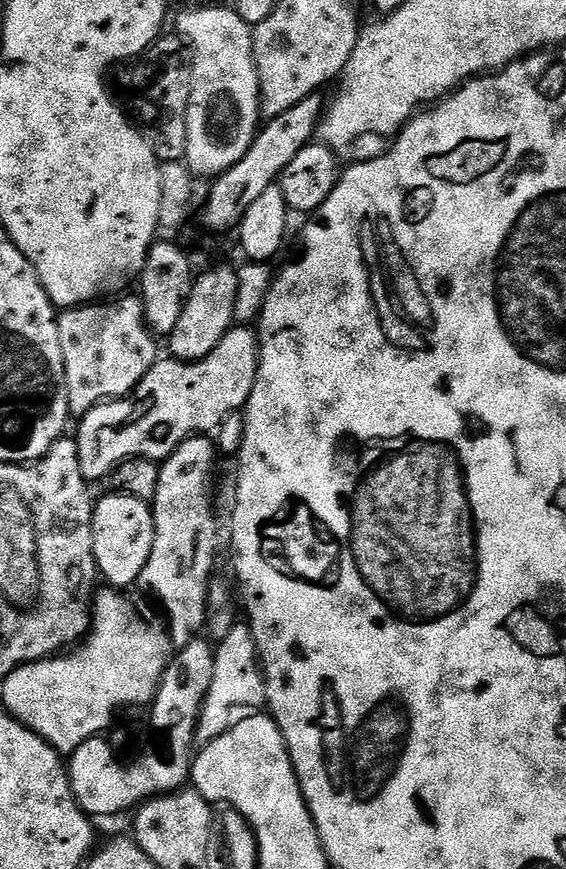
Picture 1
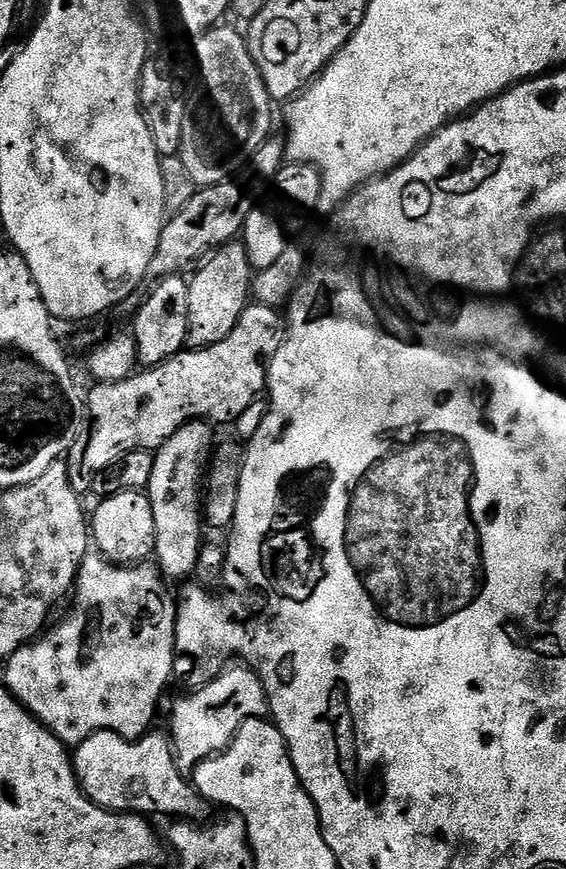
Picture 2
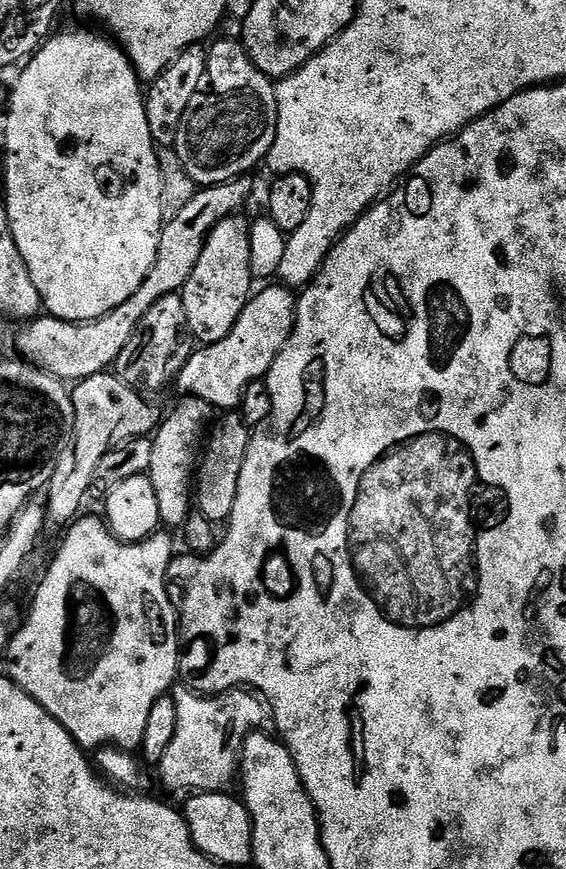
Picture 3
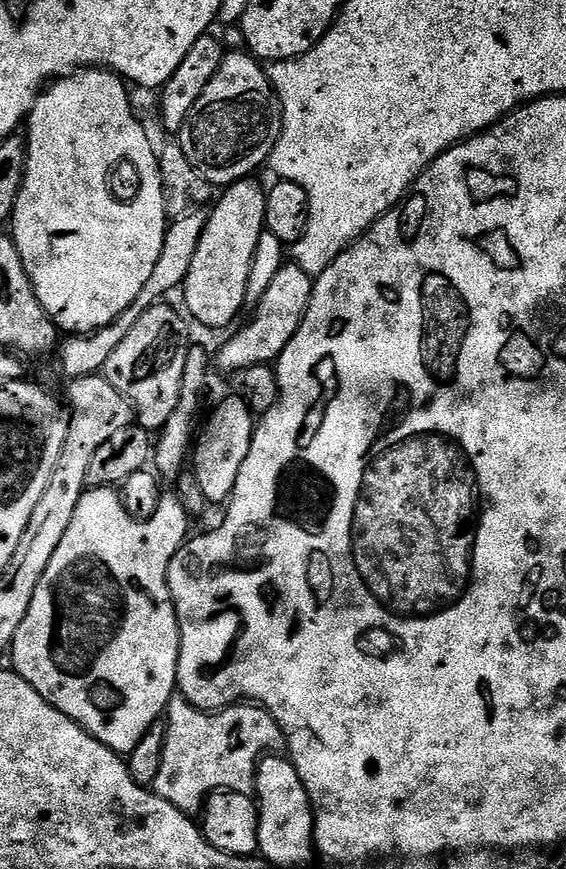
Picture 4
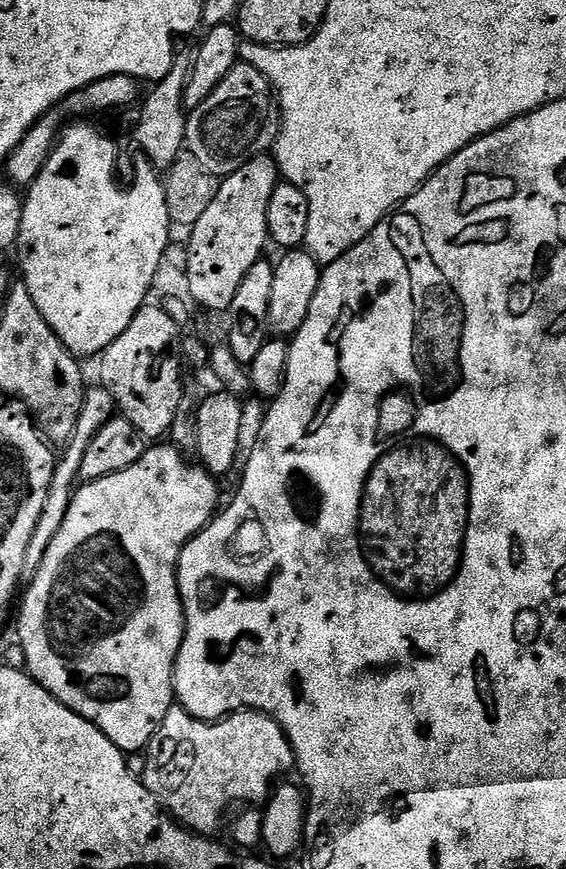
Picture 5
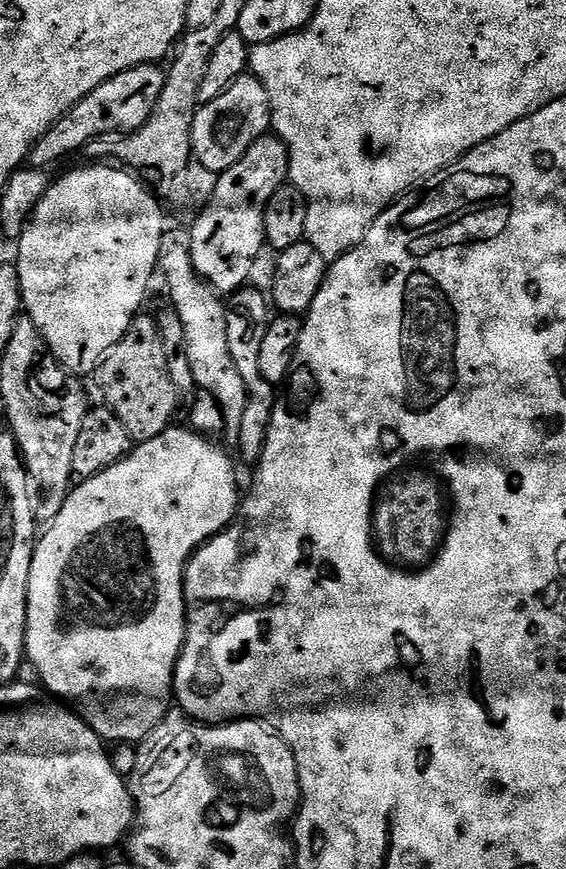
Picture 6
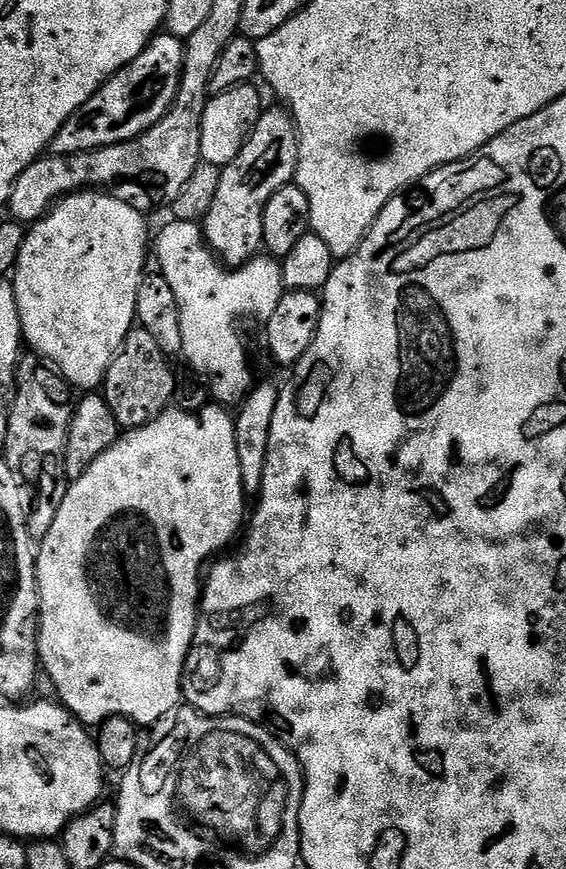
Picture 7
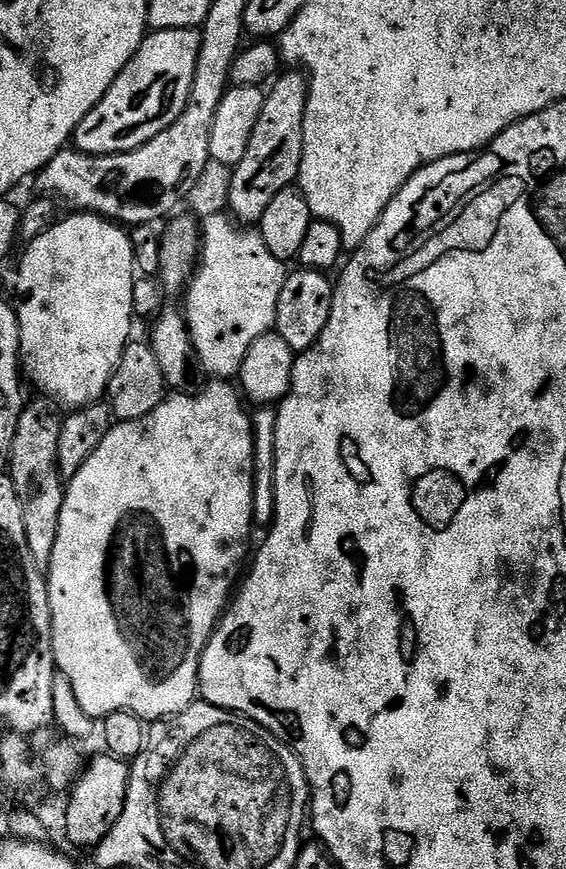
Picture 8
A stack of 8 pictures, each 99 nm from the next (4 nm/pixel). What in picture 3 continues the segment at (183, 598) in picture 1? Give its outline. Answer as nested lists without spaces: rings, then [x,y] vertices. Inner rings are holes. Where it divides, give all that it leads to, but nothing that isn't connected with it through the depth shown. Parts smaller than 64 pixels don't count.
[[[184,396],[181,401],[169,416],[167,413],[161,419],[160,427],[151,437],[152,453],[147,470],[147,476],[154,484],[154,491],[158,496],[161,525],[169,529],[179,529],[194,511],[194,473],[198,467],[198,453],[214,420],[212,405],[202,398]]]

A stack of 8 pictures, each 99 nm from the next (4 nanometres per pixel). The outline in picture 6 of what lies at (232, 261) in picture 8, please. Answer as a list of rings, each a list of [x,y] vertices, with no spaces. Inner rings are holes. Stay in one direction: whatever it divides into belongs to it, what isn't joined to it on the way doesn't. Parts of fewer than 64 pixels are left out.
[[[165,231],[160,247],[158,272],[161,277],[164,275],[164,284],[172,291],[171,307],[175,308],[178,318],[182,318],[182,326],[186,330],[186,354],[190,358],[190,370],[194,370],[194,382],[197,389],[209,391],[217,400],[221,414],[224,415],[223,435],[228,435],[230,441],[236,442],[238,441],[238,430],[242,430],[242,414],[246,410],[248,391],[246,382],[242,382],[242,378],[234,366],[234,358],[230,358],[230,346],[226,346],[225,301],[213,292],[194,270],[192,255],[188,253],[188,240],[185,233],[183,236],[180,232]]]

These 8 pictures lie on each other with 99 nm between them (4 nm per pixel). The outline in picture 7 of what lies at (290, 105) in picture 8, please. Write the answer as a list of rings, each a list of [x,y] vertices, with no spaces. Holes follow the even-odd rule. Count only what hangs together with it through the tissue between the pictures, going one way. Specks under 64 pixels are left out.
[[[283,107],[261,111],[248,141],[230,163],[220,168],[218,194],[202,221],[204,240],[221,264],[238,268],[261,251],[262,210],[282,186],[293,183],[298,166],[296,123]]]

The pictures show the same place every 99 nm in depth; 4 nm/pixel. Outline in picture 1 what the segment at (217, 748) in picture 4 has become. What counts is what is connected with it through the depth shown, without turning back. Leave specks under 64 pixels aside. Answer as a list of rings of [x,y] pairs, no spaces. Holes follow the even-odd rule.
[[[235,626],[215,645],[216,661],[214,678],[210,682],[209,692],[201,706],[197,719],[195,743],[203,746],[214,742],[220,735],[226,734],[248,716],[259,713],[265,707],[264,674],[258,659],[256,644],[252,640],[252,630],[247,626]]]

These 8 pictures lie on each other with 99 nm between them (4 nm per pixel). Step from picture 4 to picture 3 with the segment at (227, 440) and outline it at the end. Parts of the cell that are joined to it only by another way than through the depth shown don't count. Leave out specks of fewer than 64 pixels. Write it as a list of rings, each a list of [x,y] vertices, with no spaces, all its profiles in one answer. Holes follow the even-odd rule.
[[[236,412],[225,413],[224,418],[217,419],[207,437],[198,467],[196,471],[196,508],[206,519],[213,524],[225,523],[232,515],[234,502],[237,501],[238,478],[241,476],[242,466],[244,465],[245,455],[248,452],[251,440],[251,429],[243,420],[243,417]]]

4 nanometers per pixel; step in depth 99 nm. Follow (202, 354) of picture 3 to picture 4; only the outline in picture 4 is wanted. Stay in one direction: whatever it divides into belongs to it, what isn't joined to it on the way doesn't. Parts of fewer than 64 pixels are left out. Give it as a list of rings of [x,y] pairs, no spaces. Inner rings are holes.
[[[286,262],[280,267],[278,274],[274,274],[270,281],[266,294],[262,294],[262,298],[254,305],[253,312],[256,313],[252,321],[245,328],[237,327],[237,332],[221,346],[220,353],[214,356],[215,367],[217,364],[224,372],[239,374],[255,364],[272,364],[279,360],[282,350],[286,350],[304,320],[312,297],[313,283],[314,277],[306,274],[306,270],[299,268],[295,262]]]

